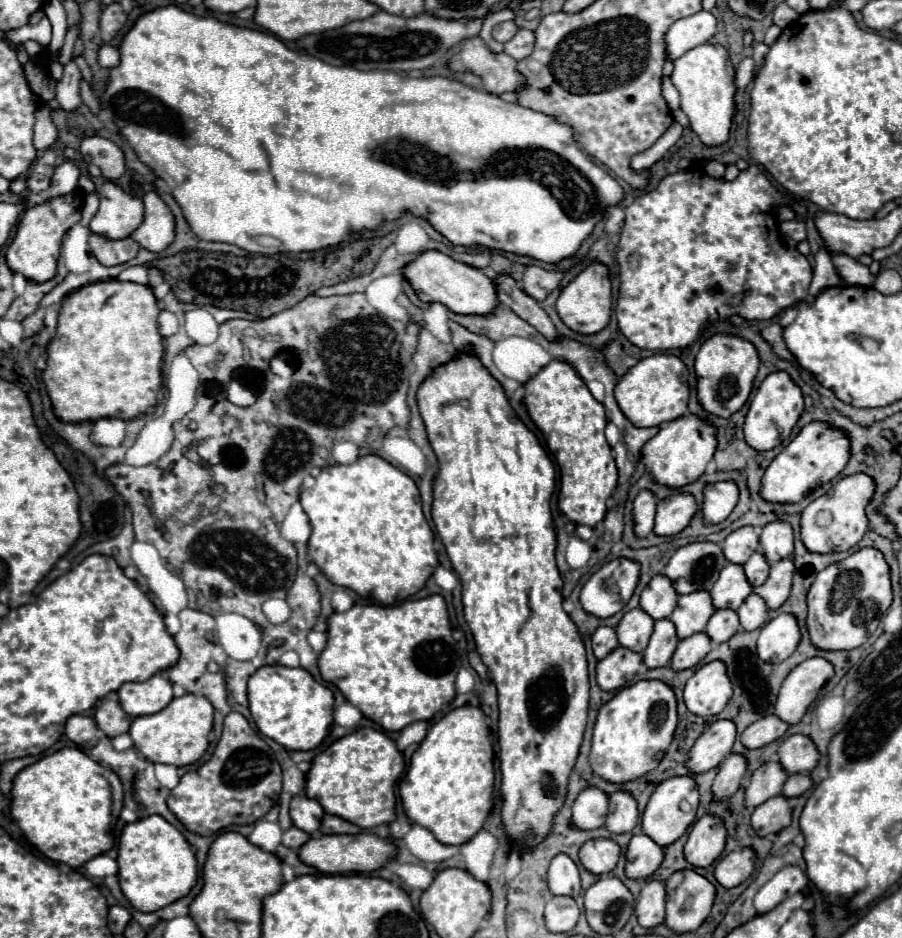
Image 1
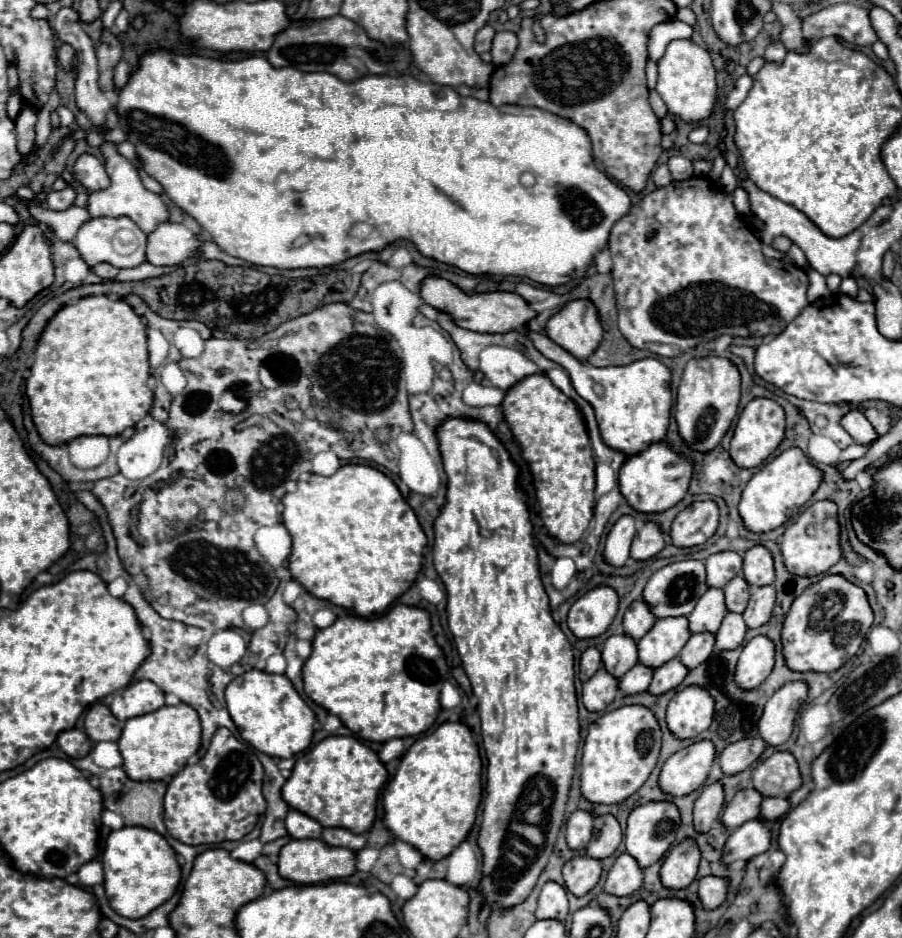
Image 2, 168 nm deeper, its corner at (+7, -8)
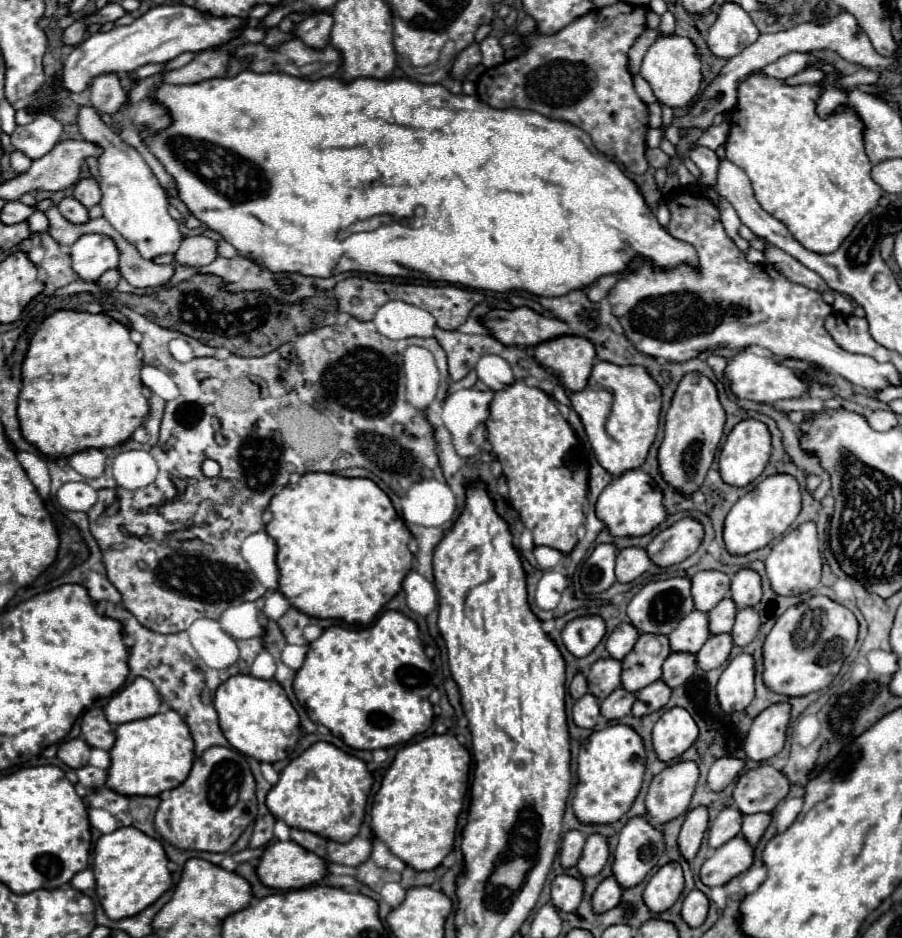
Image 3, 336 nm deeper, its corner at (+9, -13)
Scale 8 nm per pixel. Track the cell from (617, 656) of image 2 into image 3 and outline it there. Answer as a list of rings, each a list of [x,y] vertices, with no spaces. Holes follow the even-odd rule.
[[[599,658],[587,676],[589,690],[595,694],[599,700],[607,698],[615,688],[619,688],[619,674],[623,672],[623,664],[617,658]]]

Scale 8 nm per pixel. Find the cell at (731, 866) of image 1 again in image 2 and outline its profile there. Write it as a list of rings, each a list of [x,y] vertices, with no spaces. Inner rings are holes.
[[[703,877],[699,881],[699,901],[703,905],[703,909],[711,911],[715,907],[719,907],[725,897],[727,897],[727,881],[721,877]]]

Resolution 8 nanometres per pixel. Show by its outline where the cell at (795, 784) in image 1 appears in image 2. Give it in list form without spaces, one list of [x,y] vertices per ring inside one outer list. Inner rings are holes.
[[[767,797],[761,801],[759,819],[761,821],[777,821],[789,811],[789,801],[783,797]]]

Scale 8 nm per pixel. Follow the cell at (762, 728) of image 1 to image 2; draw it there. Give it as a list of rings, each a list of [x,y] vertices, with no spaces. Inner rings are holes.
[[[759,737],[741,739],[733,745],[727,745],[719,755],[719,765],[725,775],[735,775],[751,767],[763,753],[765,743]]]

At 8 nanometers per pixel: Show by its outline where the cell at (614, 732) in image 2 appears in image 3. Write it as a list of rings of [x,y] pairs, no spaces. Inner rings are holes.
[[[611,724],[583,740],[577,764],[577,788],[573,798],[575,816],[585,824],[611,824],[629,812],[635,796],[639,794],[645,776],[647,752],[643,738],[631,726]]]

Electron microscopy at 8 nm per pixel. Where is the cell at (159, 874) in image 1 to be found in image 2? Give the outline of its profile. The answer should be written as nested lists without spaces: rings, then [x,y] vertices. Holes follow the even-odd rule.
[[[123,827],[111,831],[103,851],[105,895],[111,907],[123,917],[145,917],[159,905],[163,905],[177,889],[181,869],[175,851],[169,847],[163,835],[141,827]]]

